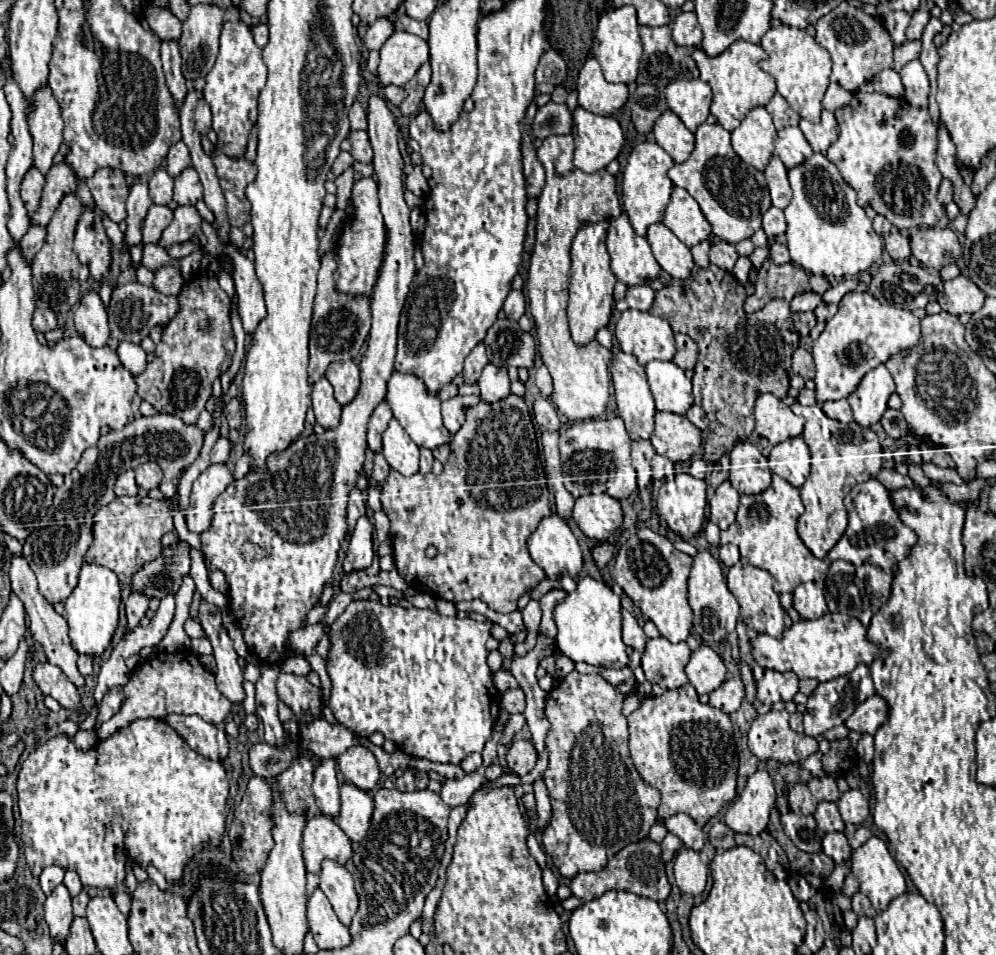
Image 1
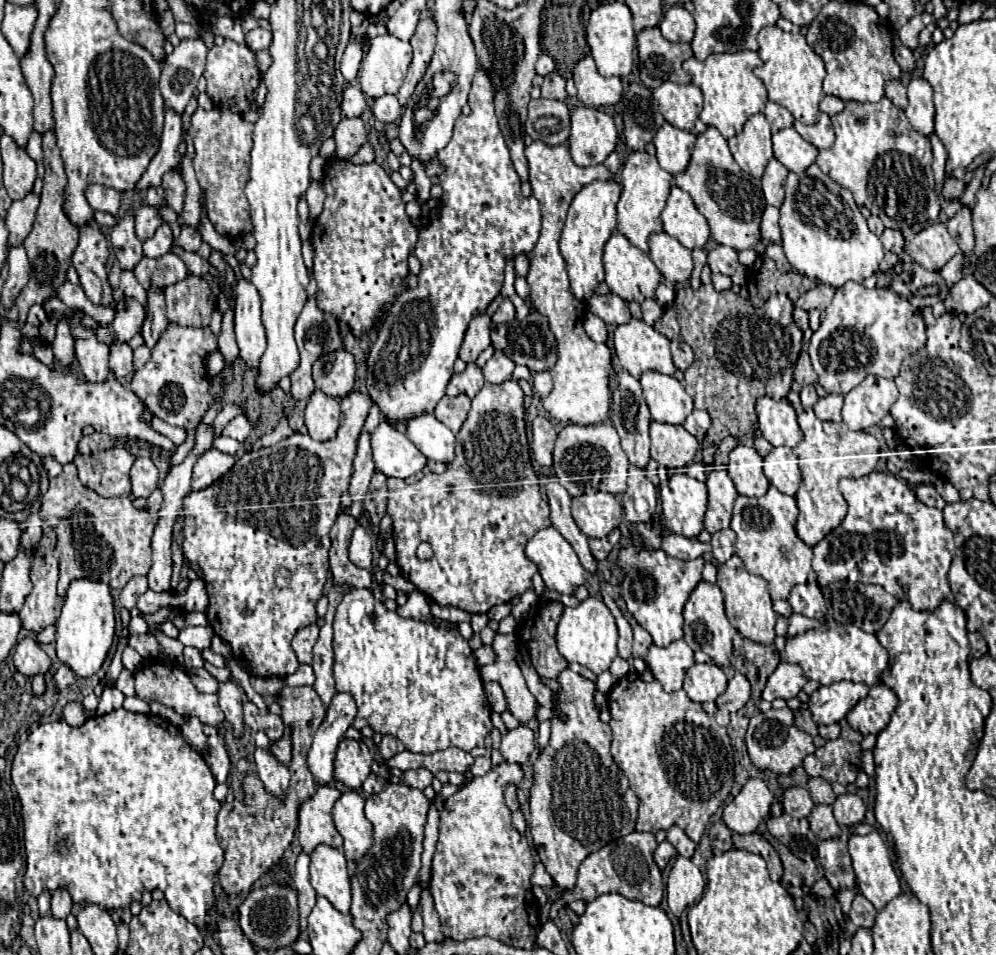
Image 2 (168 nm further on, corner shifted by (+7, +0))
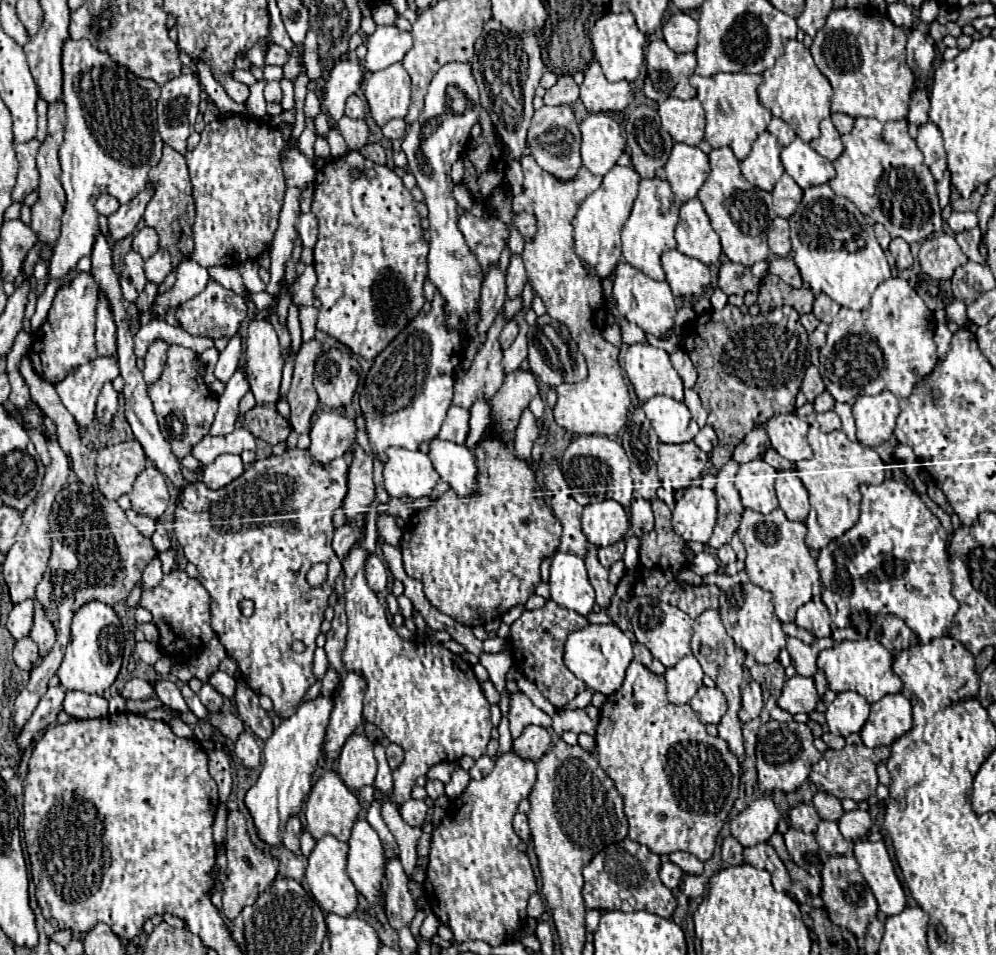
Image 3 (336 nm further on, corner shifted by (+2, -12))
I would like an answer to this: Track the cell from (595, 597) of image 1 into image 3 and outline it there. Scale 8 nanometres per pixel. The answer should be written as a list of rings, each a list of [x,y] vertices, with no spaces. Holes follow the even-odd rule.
[[[588,624],[586,628],[574,630],[564,648],[566,668],[580,678],[590,690],[606,696],[614,694],[624,680],[624,672],[632,662],[632,642],[616,624]]]

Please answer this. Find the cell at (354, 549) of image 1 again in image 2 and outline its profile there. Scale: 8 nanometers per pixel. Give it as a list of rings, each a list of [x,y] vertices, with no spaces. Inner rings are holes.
[[[357,524],[353,538],[351,538],[351,546],[349,546],[349,560],[355,562],[357,568],[371,570],[371,564],[373,564],[371,548],[373,548],[373,544],[371,544],[369,532],[361,524]]]

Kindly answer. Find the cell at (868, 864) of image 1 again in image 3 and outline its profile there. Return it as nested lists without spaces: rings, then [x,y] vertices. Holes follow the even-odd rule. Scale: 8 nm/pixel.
[[[858,842],[854,846],[854,856],[864,880],[876,896],[878,910],[884,916],[900,914],[906,908],[906,894],[894,874],[894,864],[884,842]]]

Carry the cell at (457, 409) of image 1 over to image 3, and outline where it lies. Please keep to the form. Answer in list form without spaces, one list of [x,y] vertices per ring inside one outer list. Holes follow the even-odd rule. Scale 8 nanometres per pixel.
[[[452,406],[448,410],[448,416],[446,416],[442,428],[440,428],[438,438],[440,440],[450,440],[450,442],[456,442],[456,444],[464,444],[468,432],[470,432],[468,420],[470,420],[470,412],[468,410]]]

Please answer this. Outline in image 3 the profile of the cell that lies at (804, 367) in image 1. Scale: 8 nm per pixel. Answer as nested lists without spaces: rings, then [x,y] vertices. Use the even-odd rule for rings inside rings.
[[[810,366],[810,368],[806,370],[804,380],[802,380],[802,388],[800,388],[800,390],[802,390],[802,394],[806,396],[808,402],[812,402],[818,394],[824,392],[824,382],[822,382],[820,372],[818,372],[816,366]]]

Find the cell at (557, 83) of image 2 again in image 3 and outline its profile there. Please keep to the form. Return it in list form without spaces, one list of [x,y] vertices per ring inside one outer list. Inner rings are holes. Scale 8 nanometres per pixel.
[[[560,76],[558,82],[546,90],[544,104],[548,106],[560,106],[560,104],[574,104],[578,100],[578,86],[572,80],[572,76]]]

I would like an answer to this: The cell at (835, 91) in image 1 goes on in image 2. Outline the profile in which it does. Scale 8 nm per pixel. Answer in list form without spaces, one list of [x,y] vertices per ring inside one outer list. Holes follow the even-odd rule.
[[[825,96],[825,98],[821,100],[819,108],[821,108],[821,112],[825,112],[825,114],[829,114],[829,116],[835,116],[835,114],[843,112],[845,106],[843,106],[843,100],[841,100],[841,98],[837,98],[837,96]]]

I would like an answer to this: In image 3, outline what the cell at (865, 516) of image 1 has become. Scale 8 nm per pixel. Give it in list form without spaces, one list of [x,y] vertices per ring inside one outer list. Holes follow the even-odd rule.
[[[886,480],[878,486],[862,484],[860,486],[860,520],[840,538],[832,540],[818,556],[818,570],[822,582],[822,602],[830,610],[832,626],[848,626],[852,612],[868,614],[896,614],[902,618],[908,628],[918,636],[920,642],[932,640],[934,636],[946,636],[952,624],[952,618],[958,610],[958,600],[952,596],[950,588],[950,568],[946,540],[948,534],[938,522],[938,518],[926,508],[920,496],[908,488],[904,482]]]

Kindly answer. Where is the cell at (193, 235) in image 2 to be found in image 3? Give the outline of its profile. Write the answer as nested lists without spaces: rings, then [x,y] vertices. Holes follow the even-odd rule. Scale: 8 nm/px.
[[[220,116],[214,122],[206,124],[200,132],[200,142],[194,152],[186,154],[190,182],[192,182],[192,196],[196,202],[196,218],[192,226],[192,240],[194,250],[190,260],[198,262],[200,266],[238,266],[246,260],[258,258],[268,246],[272,244],[274,230],[278,226],[278,214],[284,204],[284,172],[280,164],[280,150],[284,146],[282,134],[262,120],[254,120],[250,116],[232,118]]]

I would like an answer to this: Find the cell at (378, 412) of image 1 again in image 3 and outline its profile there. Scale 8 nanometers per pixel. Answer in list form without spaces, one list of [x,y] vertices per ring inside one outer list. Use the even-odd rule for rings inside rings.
[[[344,524],[342,528],[336,530],[334,540],[332,540],[332,548],[340,556],[340,560],[342,560],[350,552],[350,548],[354,544],[358,544],[360,540],[362,540],[362,530],[356,524]]]

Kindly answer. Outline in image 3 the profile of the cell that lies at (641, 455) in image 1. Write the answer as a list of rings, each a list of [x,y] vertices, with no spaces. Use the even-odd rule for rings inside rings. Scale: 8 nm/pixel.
[[[644,498],[632,500],[632,504],[630,504],[630,526],[638,538],[654,528],[654,512],[652,512],[650,500],[644,500]]]

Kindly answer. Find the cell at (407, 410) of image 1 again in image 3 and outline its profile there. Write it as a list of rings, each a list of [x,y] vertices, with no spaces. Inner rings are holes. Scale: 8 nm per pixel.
[[[440,438],[430,440],[428,452],[434,470],[440,474],[442,480],[450,484],[458,492],[458,496],[472,496],[476,490],[476,468],[474,468],[474,454],[466,446],[446,442]]]

